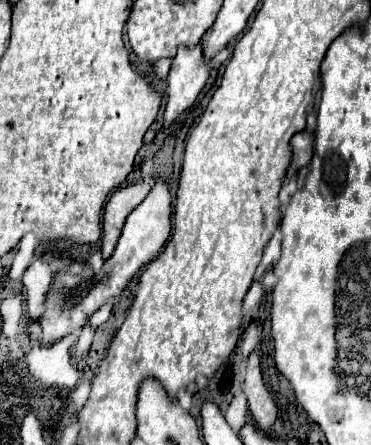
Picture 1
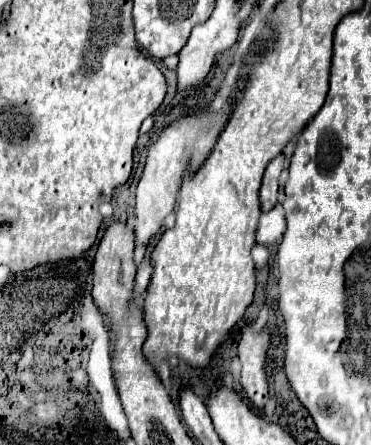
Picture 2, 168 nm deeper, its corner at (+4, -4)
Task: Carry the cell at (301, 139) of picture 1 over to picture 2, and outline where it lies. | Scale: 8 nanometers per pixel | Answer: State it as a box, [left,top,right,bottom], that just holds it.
[259,156,283,212]

